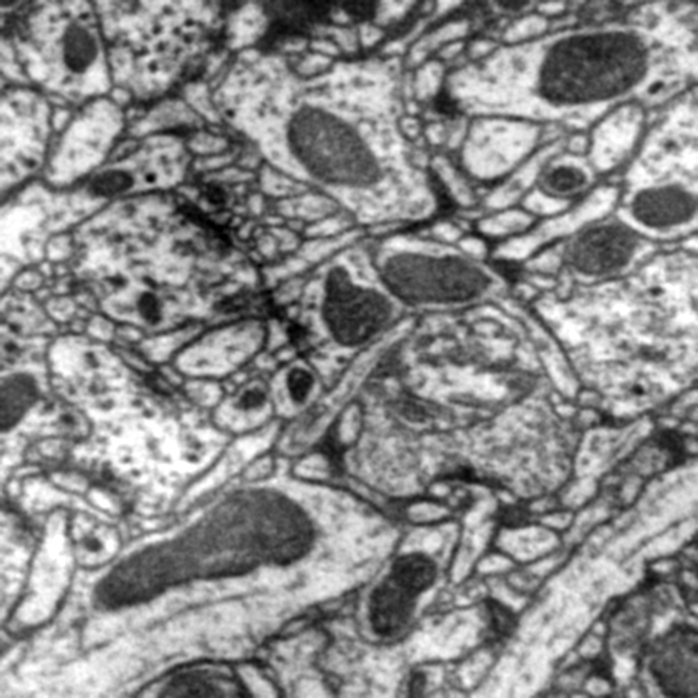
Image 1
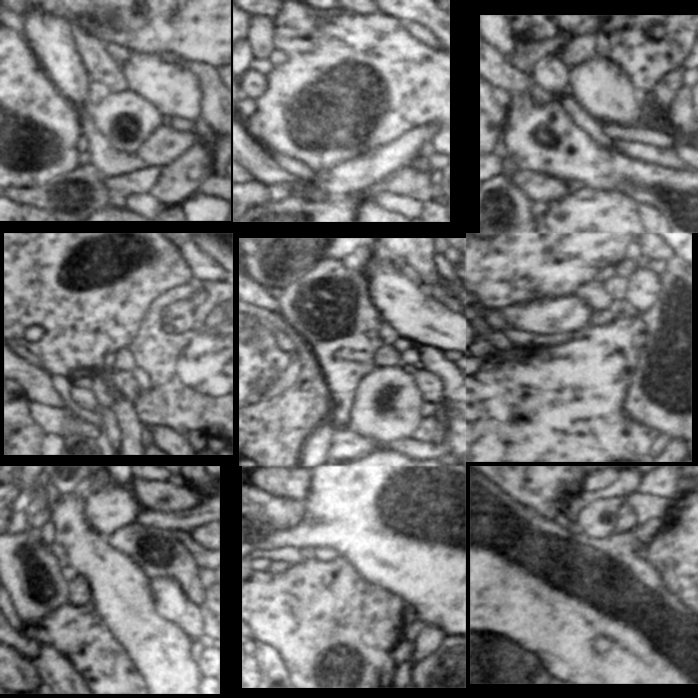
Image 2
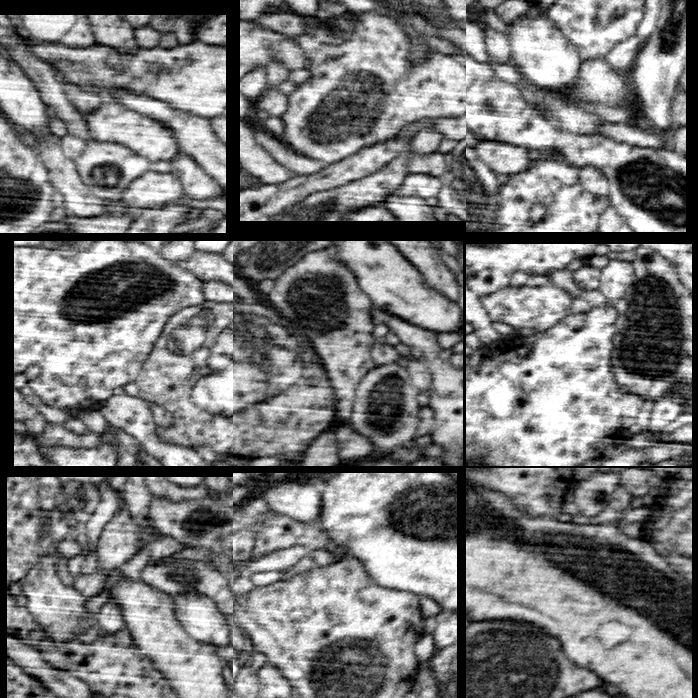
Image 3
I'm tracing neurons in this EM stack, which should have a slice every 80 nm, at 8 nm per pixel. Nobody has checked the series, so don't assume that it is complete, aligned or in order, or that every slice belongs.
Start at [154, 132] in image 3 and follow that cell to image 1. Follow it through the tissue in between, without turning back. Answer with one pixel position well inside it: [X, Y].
[492, 147]

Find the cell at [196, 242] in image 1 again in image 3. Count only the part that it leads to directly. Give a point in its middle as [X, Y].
[572, 215]

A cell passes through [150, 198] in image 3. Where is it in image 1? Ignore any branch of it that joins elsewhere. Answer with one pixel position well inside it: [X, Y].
[540, 204]

